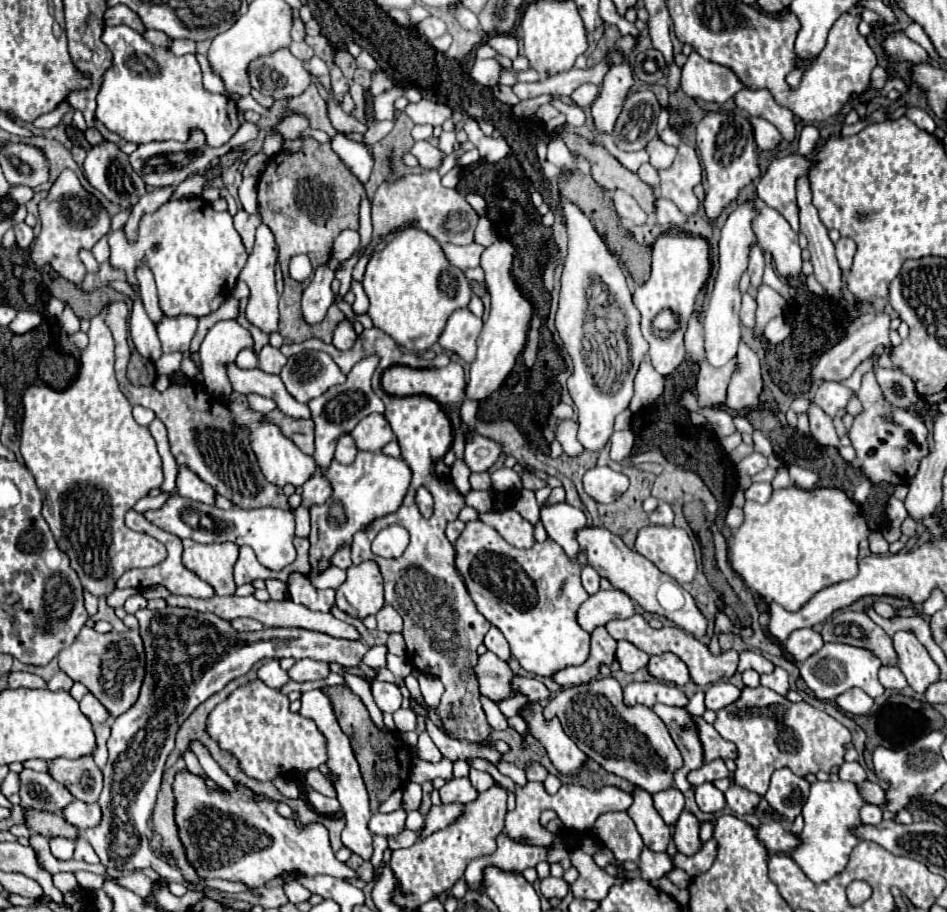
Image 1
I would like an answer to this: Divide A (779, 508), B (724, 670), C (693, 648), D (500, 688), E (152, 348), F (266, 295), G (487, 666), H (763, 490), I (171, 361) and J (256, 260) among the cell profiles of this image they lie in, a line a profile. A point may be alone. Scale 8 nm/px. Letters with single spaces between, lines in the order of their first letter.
A
B C
D G
E
F J
H
I

